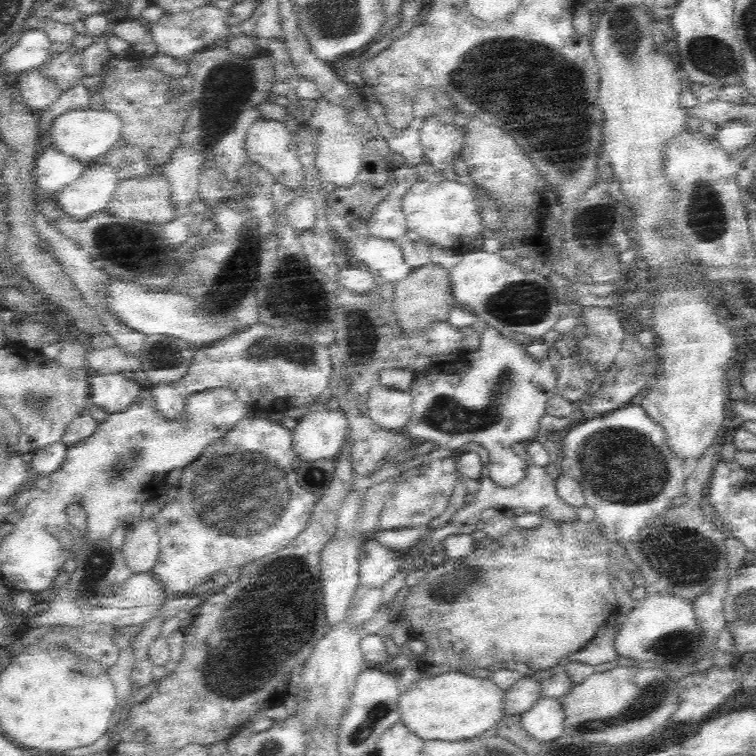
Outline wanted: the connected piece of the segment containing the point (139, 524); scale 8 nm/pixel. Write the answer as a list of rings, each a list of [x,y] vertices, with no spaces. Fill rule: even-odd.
[[[138,518],[128,524],[122,554],[134,574],[150,574],[160,560],[160,534],[156,532],[156,522]]]

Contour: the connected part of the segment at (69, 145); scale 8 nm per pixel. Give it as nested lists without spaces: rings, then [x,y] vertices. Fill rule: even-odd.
[[[90,108],[68,110],[68,112],[64,112],[52,120],[48,132],[50,132],[48,138],[58,152],[62,152],[62,154],[82,162],[84,166],[88,166],[88,164],[98,162],[112,146],[120,144],[122,120],[118,118],[116,112],[108,112],[108,110],[90,110]]]

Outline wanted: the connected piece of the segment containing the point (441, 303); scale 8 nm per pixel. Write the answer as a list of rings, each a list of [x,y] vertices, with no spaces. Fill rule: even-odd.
[[[426,264],[422,268],[416,268],[408,274],[408,278],[394,284],[394,298],[392,298],[392,316],[398,320],[398,326],[406,336],[412,336],[414,332],[428,328],[438,322],[446,322],[450,318],[450,312],[456,308],[454,296],[450,292],[450,278],[448,270],[440,264]]]

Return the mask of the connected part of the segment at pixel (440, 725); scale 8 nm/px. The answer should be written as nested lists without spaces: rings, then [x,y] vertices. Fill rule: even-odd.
[[[448,672],[436,678],[422,678],[418,684],[412,684],[406,688],[400,696],[398,708],[400,708],[400,722],[410,728],[416,736],[422,740],[466,740],[466,738],[478,738],[486,730],[494,728],[504,718],[504,704],[506,692],[492,682],[492,678],[474,678],[462,672]]]

